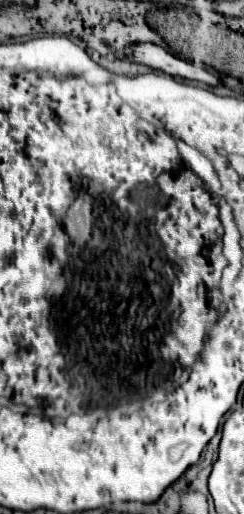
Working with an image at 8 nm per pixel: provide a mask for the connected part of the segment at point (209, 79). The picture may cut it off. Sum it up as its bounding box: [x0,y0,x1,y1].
[128,44,222,86]

